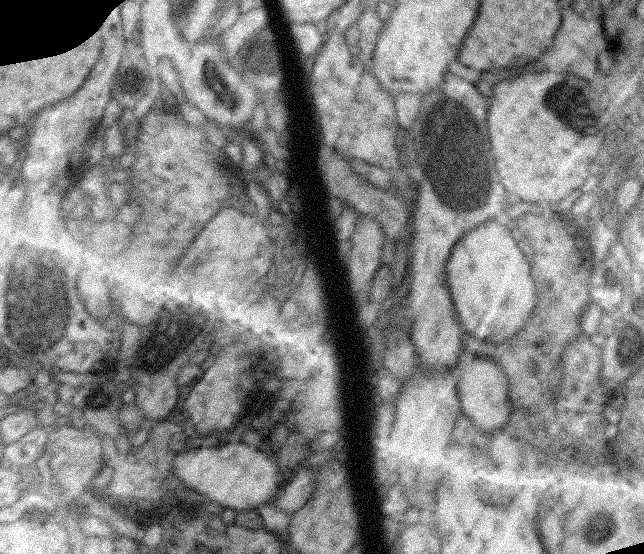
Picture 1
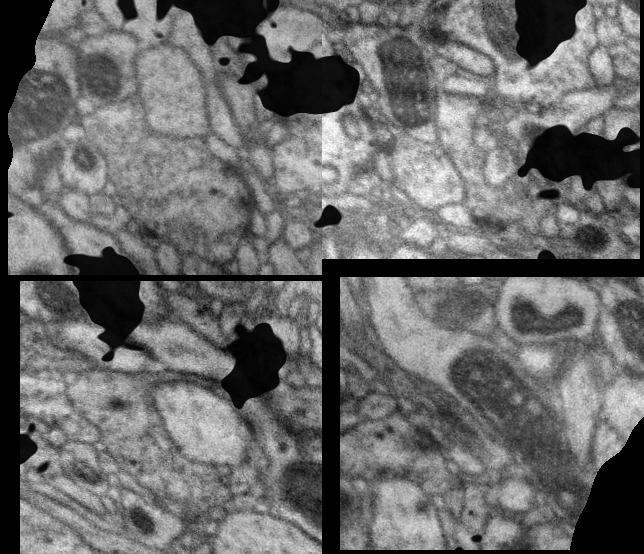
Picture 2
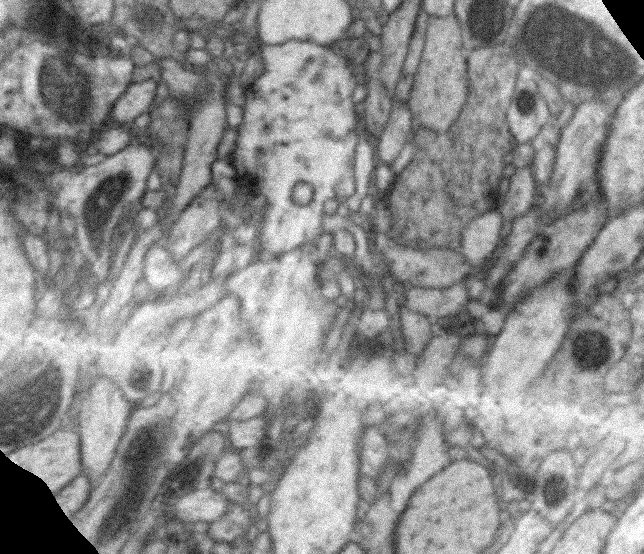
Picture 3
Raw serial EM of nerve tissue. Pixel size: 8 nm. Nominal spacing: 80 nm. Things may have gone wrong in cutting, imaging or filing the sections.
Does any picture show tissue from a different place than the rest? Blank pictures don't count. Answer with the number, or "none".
none

